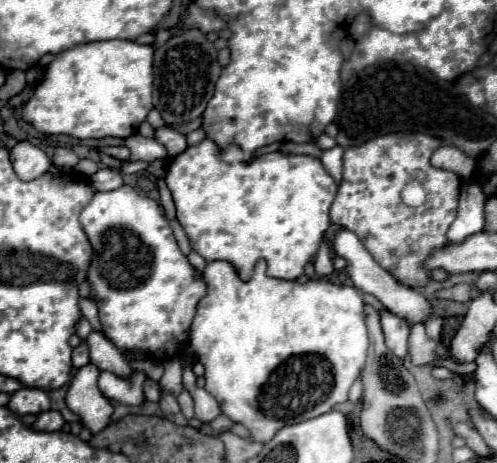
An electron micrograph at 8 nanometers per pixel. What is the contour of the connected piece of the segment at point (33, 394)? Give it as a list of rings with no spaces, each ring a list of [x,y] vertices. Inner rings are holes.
[[[21,387],[11,395],[11,401],[7,405],[13,413],[17,415],[39,415],[43,411],[51,409],[51,401],[47,391],[43,389],[33,389],[33,387]]]

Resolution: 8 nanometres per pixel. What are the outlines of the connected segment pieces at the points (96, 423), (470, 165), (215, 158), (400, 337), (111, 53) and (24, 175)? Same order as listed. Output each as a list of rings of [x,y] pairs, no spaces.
[[[93,363],[81,367],[75,373],[65,397],[67,407],[81,417],[83,427],[87,427],[91,433],[105,429],[113,415],[111,401],[97,387],[99,373],[101,371]]]
[[[443,145],[441,149],[437,149],[431,157],[431,163],[439,169],[447,169],[457,173],[463,179],[469,179],[475,171],[477,159],[475,157],[467,157],[467,153],[463,153],[461,149],[455,149],[453,145]]]
[[[205,139],[171,159],[165,183],[173,195],[177,219],[191,247],[207,261],[225,259],[243,279],[249,279],[255,261],[265,259],[269,277],[297,279],[331,225],[329,207],[337,185],[311,155],[273,151],[243,163],[235,161],[235,153],[241,153],[239,145],[221,151],[215,141]]]
[[[385,311],[381,313],[381,327],[385,333],[385,343],[387,347],[399,357],[403,359],[407,355],[407,341],[409,341],[409,325],[405,319]]]
[[[127,39],[83,43],[71,49],[59,51],[45,67],[35,93],[23,109],[23,119],[37,131],[47,135],[69,135],[75,139],[103,139],[103,137],[131,137],[153,109],[153,59],[155,47],[141,45]]]
[[[19,141],[11,149],[11,163],[21,181],[33,181],[45,175],[47,169],[51,167],[49,157],[29,141]]]

